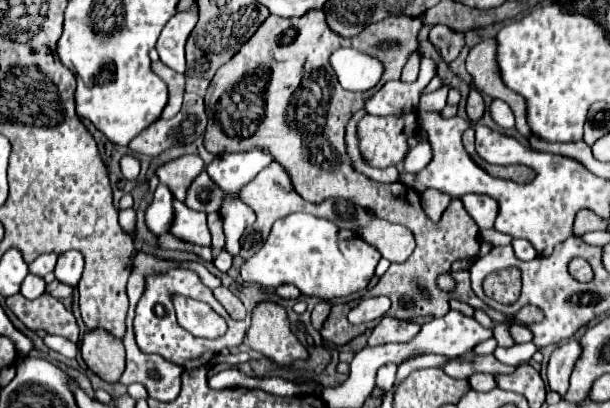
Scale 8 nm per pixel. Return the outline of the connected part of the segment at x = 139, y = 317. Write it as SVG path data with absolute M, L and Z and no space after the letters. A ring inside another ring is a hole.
M171 269L165 275L147 279L145 293L143 293L143 297L141 297L141 301L137 303L137 309L135 309L133 329L135 329L137 345L139 345L139 349L143 353L157 353L163 359L181 365L183 369L195 369L195 367L207 365L217 353L221 353L221 349L237 347L237 345L241 345L241 341L245 337L245 321L231 319L227 315L227 311L221 307L221 303L213 297L211 289L205 287L199 281L199 277L193 271L187 271L187 269ZM173 293L179 293L179 295L185 295L185 297L191 297L191 299L199 299L199 301L205 301L207 305L211 305L213 311L217 311L227 321L227 333L223 337L217 337L217 339L193 337L175 319L175 309L173 309L173 303L171 303L171 295Z

